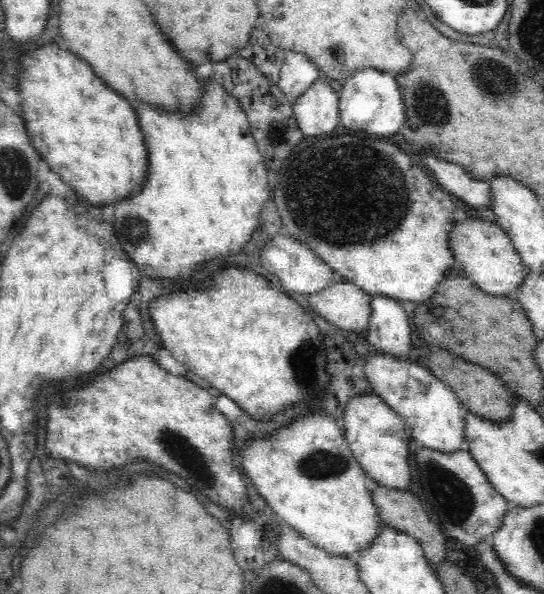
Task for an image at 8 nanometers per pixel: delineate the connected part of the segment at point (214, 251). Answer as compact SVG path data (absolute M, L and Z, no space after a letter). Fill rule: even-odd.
M193 69L194 73L197 73L196 80L200 85L200 94L194 101L192 108L188 110L169 110L165 106L155 106L151 103L145 103L139 101L137 107L135 107L135 115L137 115L137 121L139 121L139 127L141 127L141 133L143 133L143 141L145 141L145 149L147 149L146 157L146 171L145 181L143 181L143 187L137 192L133 192L121 201L115 203L115 218L114 226L115 232L117 232L117 238L120 239L121 246L125 249L125 252L131 257L131 261L135 262L137 266L141 266L141 273L147 277L169 277L169 279L189 279L193 277L199 268L199 263L205 263L207 259L211 257L217 257L217 255L227 255L227 253L237 253L237 249L249 245L247 241L250 241L252 234L255 232L259 225L258 216L260 211L267 203L267 197L271 195L271 189L267 185L267 169L265 169L265 163L261 159L261 152L257 148L257 142L253 138L253 132L247 119L245 110L239 105L239 100L231 96L225 86L219 84L212 75L205 77L201 73L197 72L197 69Z

